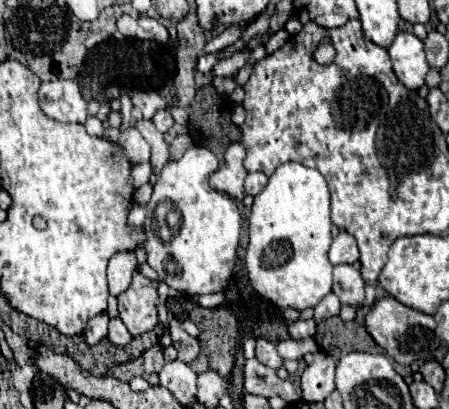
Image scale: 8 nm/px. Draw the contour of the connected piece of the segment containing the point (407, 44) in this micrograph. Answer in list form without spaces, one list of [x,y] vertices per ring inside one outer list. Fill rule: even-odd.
[[[399,32],[389,48],[389,56],[393,62],[393,70],[397,78],[409,88],[417,90],[425,84],[425,76],[429,72],[429,64],[425,60],[423,42],[411,32]]]

